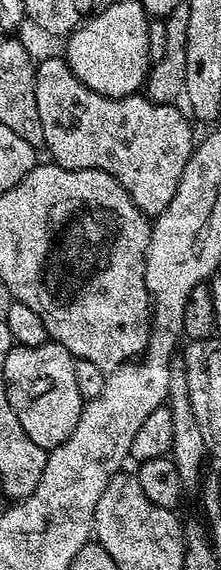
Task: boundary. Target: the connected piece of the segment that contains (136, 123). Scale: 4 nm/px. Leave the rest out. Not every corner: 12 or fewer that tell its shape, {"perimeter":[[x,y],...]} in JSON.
{"perimeter":[[37,63],[44,148],[110,174],[149,218],[194,147],[176,104]]}

